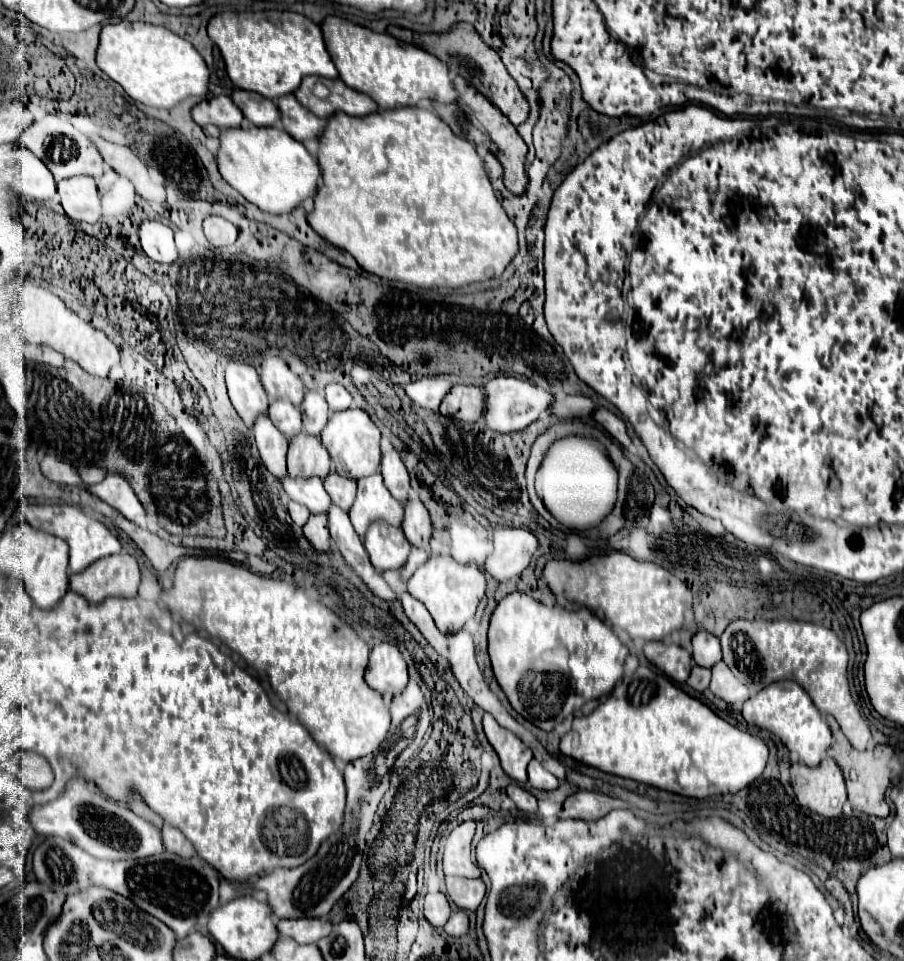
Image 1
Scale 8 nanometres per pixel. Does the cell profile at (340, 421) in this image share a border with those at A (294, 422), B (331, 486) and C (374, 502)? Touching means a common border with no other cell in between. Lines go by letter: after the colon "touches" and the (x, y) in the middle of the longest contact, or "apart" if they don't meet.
A: apart
B: touches (343, 475)
C: touches (367, 475)

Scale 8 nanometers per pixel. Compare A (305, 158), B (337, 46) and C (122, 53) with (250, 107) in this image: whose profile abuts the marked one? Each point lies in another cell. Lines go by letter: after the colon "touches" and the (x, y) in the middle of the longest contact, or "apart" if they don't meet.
A: touches (262, 126)
B: apart
C: apart

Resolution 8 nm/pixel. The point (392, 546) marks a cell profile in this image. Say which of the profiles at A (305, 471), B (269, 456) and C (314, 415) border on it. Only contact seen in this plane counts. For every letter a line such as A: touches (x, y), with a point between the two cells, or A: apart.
A: apart
B: apart
C: apart

